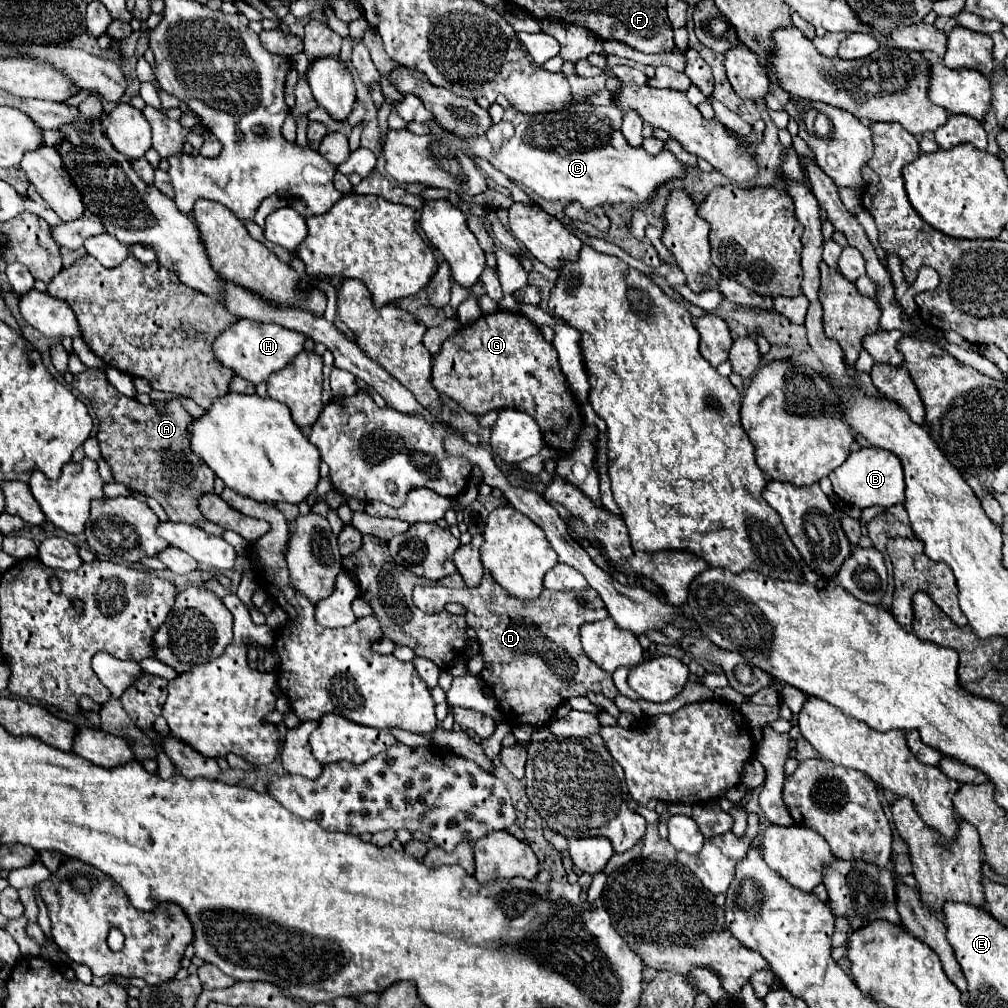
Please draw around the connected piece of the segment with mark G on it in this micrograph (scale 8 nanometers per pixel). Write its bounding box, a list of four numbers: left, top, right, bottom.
[431,309,585,455]

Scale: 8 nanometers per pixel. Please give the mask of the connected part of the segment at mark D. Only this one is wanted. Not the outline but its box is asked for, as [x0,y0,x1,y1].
[413,571,619,727]

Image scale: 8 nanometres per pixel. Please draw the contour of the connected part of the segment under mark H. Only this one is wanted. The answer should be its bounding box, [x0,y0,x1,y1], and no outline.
[213,319,305,385]

